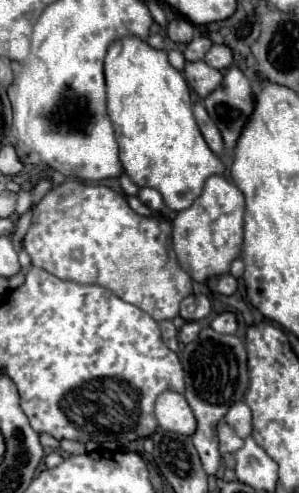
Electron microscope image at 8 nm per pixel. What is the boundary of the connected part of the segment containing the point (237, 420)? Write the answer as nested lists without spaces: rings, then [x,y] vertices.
[[[238,401],[238,403],[234,403],[234,405],[230,407],[230,411],[226,413],[224,421],[244,439],[244,437],[248,437],[248,435],[252,433],[250,417],[252,417],[250,407],[248,407],[244,401]]]

